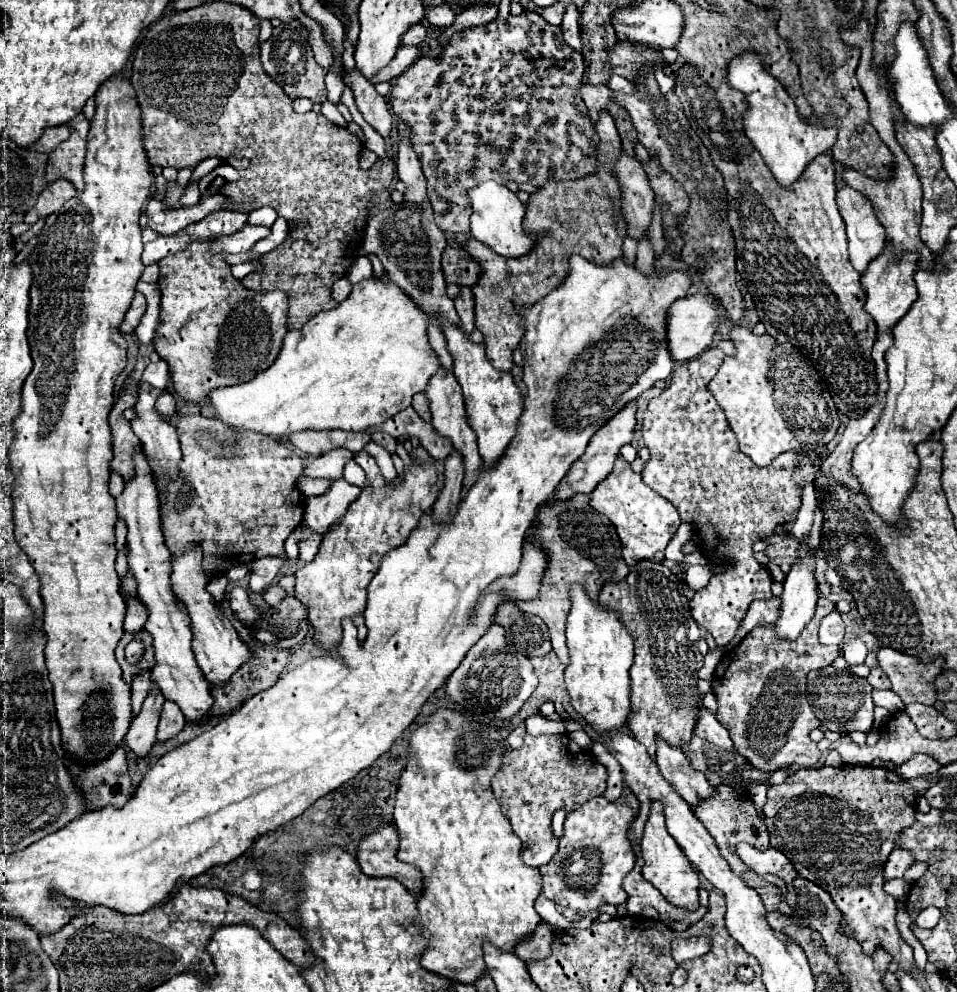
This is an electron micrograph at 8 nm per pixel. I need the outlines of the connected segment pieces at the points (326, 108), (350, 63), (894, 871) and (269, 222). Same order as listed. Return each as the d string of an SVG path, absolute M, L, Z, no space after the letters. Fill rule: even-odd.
M326 100L321 105L321 113L332 123L341 127L347 126L347 122L342 114L338 111L334 104L330 103L330 101Z
M344 37L344 53L342 53L342 61L344 61L346 69L354 69L354 67L356 67L354 60L354 43L350 43L348 37Z
M894 849L888 857L888 863L884 865L884 879L898 879L904 875L904 871L914 863L914 855L904 849Z
M260 207L252 213L248 213L246 225L262 225L262 227L272 227L276 221L276 211L272 207Z

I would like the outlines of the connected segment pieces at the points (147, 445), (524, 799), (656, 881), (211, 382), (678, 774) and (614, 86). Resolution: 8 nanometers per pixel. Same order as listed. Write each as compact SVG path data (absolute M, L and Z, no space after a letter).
M140 383L138 385L138 403L136 403L138 419L132 421L132 429L138 435L138 439L142 441L144 449L146 449L146 455L148 455L148 463L154 467L156 475L160 477L158 479L158 489L164 493L166 479L168 477L176 477L176 465L178 465L178 461L182 457L182 451L180 451L176 429L172 425L168 425L166 421L162 421L162 415L154 409L154 403L160 397L160 393L162 393L160 389L156 389L156 387L148 385L148 383Z
M526 735L520 749L504 747L502 767L492 779L492 791L520 841L532 843L532 851L522 853L526 865L546 865L556 853L558 841L552 835L552 815L558 809L572 813L588 799L604 795L606 779L606 767L596 757L590 761L590 751L584 751L574 741L570 741L568 749L566 735Z
M654 803L650 809L650 817L644 825L644 837L640 841L640 847L642 847L642 859L644 859L644 879L650 881L666 897L668 903L686 911L696 911L700 907L698 873L692 869L688 859L684 859L680 847L676 847L676 841L668 835L664 827L664 815L662 815L660 803Z
M194 241L184 251L162 259L160 265L160 323L154 337L156 353L168 363L174 391L194 403L206 405L210 393L220 387L240 385L254 379L258 373L266 371L278 357L282 341L286 335L286 309L288 297L282 291L256 293L242 287L242 283L232 275L230 265L220 255L210 253L212 241Z
M658 739L656 745L658 745L656 763L660 767L662 777L668 779L672 789L692 809L698 807L700 801L716 795L716 791L710 787L710 783L706 781L702 771L692 771L692 767L688 767L688 759L680 749L668 747L668 743L664 743L662 739Z
M613 74L608 81L608 87L613 91L624 91L624 93L631 94L634 92L635 85L623 77Z

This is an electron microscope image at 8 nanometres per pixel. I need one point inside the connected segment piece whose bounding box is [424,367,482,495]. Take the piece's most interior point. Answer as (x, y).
(445, 395)

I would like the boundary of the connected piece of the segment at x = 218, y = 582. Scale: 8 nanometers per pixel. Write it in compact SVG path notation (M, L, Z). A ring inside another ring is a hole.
M224 575L220 577L212 577L212 581L208 583L206 591L212 595L212 599L220 605L224 599L226 599L226 585L228 585L228 579Z

